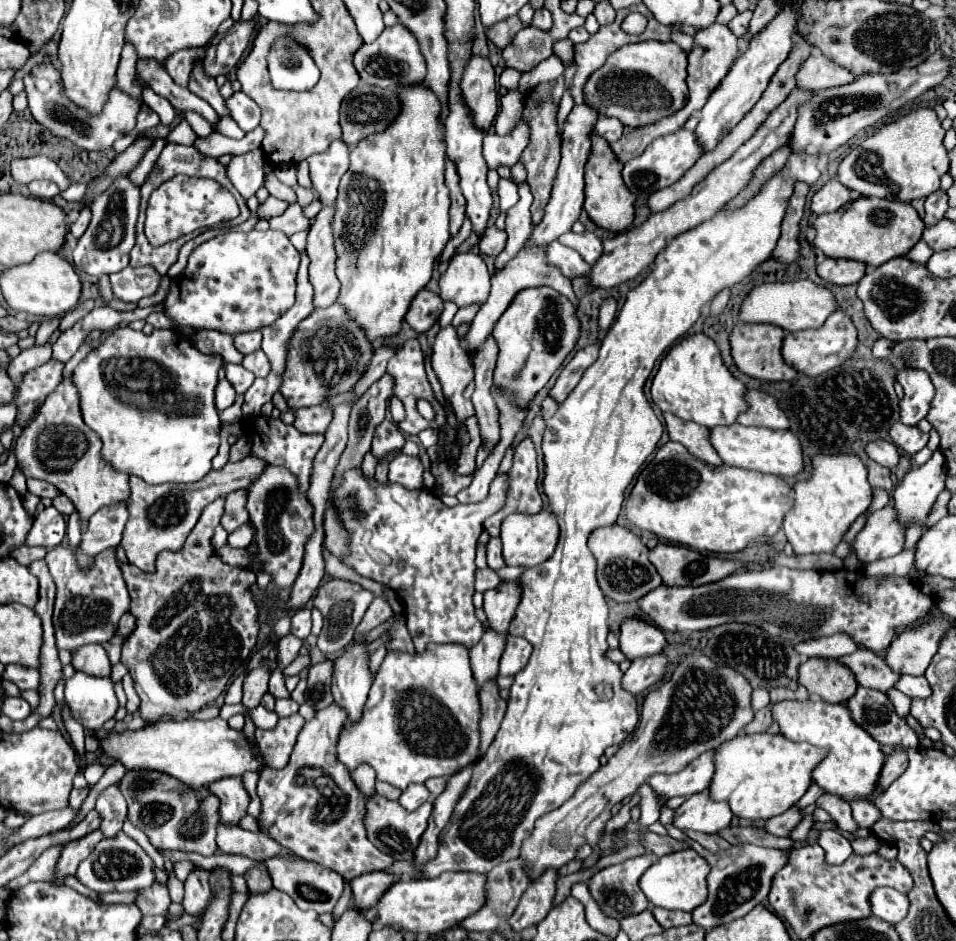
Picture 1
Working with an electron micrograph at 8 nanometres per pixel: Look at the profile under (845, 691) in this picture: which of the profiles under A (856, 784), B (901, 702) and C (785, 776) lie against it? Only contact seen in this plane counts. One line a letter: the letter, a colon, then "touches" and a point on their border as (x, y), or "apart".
A: touches (826, 700)
B: apart
C: apart

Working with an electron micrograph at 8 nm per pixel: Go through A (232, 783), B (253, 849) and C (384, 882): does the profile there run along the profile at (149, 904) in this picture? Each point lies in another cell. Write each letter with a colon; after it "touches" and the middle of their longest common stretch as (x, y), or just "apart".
A: apart
B: apart
C: apart

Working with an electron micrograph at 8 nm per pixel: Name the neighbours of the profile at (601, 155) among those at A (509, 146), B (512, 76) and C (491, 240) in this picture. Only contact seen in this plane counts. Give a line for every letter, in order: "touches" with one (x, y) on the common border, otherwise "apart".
A: apart
B: apart
C: apart

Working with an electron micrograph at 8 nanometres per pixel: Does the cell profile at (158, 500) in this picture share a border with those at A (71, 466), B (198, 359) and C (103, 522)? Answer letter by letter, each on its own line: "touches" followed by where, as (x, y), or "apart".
A: touches (129, 488)
B: touches (169, 483)
C: touches (126, 522)

